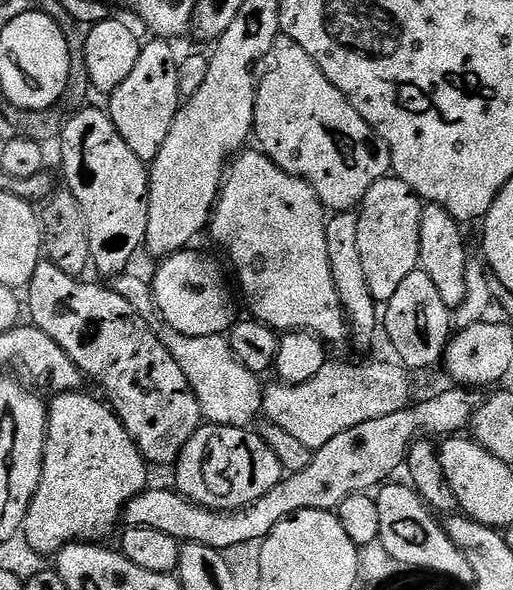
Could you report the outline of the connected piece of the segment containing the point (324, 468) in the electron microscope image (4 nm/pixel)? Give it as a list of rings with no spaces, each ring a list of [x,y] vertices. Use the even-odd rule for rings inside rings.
[[[448,386],[441,396],[413,403],[386,418],[362,422],[338,438],[330,438],[326,446],[315,449],[310,466],[285,475],[262,498],[246,508],[233,512],[215,512],[188,500],[180,492],[168,488],[149,486],[124,507],[122,520],[129,528],[153,528],[170,534],[170,538],[184,544],[201,544],[227,553],[228,548],[242,544],[262,542],[286,518],[306,510],[330,512],[339,509],[340,503],[359,492],[368,494],[391,481],[396,471],[405,467],[408,452],[420,437],[452,438],[471,425],[474,414],[480,409],[482,396],[479,391],[459,386]]]

